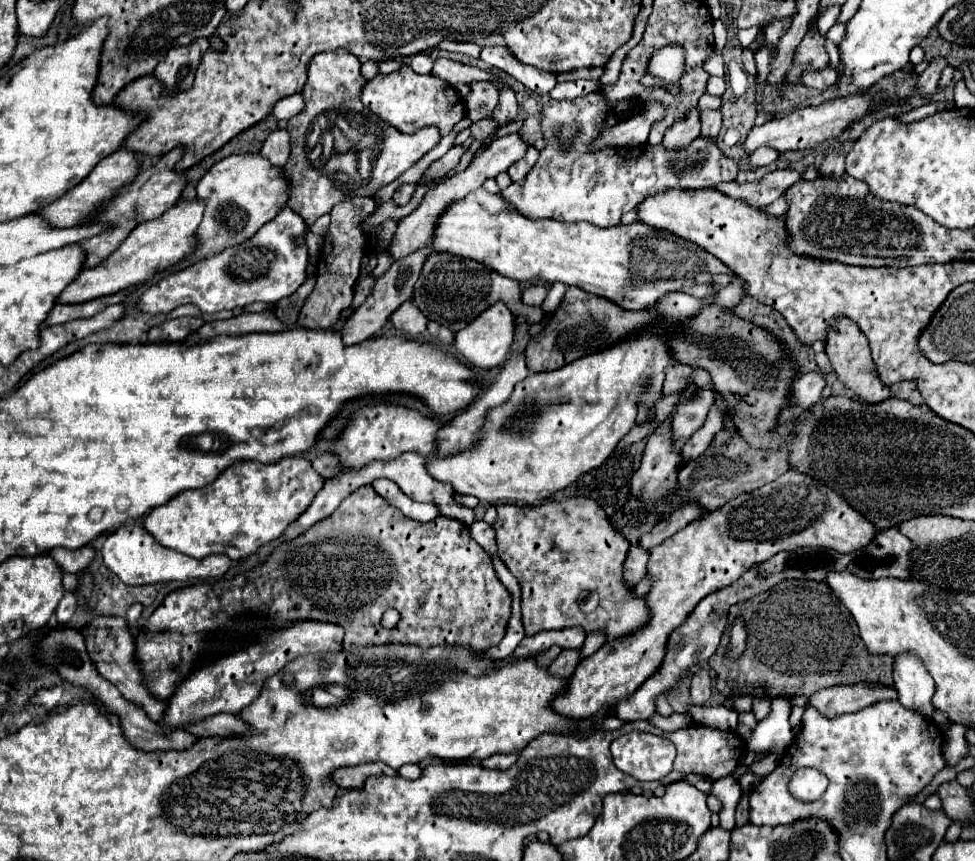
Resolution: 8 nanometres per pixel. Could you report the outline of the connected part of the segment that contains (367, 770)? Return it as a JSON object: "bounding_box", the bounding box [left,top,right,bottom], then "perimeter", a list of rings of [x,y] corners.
{"bounding_box":[331,763,397,789],"perimeter":[[[365,763],[365,765],[355,765],[355,767],[339,767],[333,771],[331,779],[341,787],[341,789],[361,789],[365,779],[371,775],[391,775],[397,777],[397,771],[391,769],[385,763]]]}

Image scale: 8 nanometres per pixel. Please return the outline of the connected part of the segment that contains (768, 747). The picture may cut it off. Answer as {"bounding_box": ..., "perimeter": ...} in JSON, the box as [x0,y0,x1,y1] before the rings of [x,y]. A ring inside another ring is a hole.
{"bounding_box":[747,699,793,755],"perimeter":[[[773,699],[771,713],[763,721],[757,723],[757,727],[747,743],[747,751],[757,753],[757,755],[759,753],[783,755],[793,741],[789,713],[791,713],[791,705],[787,699]]]}

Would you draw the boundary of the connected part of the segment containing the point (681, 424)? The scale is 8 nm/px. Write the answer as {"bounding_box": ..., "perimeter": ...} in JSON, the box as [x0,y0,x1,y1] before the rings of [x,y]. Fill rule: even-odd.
{"bounding_box":[673,385,713,441],"perimeter":[[[713,385],[699,389],[697,397],[679,403],[673,417],[673,439],[687,441],[697,429],[701,429],[711,405],[713,405]]]}

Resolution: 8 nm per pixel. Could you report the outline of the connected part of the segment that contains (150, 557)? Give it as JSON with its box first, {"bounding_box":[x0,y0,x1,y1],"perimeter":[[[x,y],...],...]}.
{"bounding_box":[101,525,231,585],"perimeter":[[[123,525],[107,535],[101,549],[103,563],[125,583],[125,585],[149,585],[161,581],[187,581],[187,579],[215,579],[223,577],[231,559],[227,555],[211,555],[205,559],[193,559],[173,549],[163,549],[141,525]]]}

